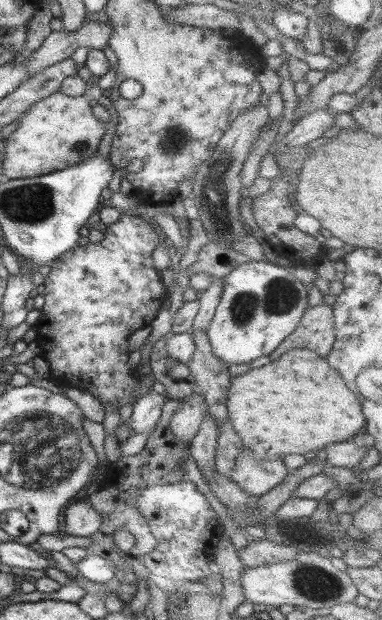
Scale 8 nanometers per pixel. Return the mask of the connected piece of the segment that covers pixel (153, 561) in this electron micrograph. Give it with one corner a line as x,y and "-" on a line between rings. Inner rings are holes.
190,480
169,485
154,485
144,489
142,494
136,497
136,508
146,519
151,533
158,541
151,553
141,557
149,573
173,581
197,581
212,575
212,566
215,564
212,557
214,547
218,545
224,530
221,520
196,487
197,484

